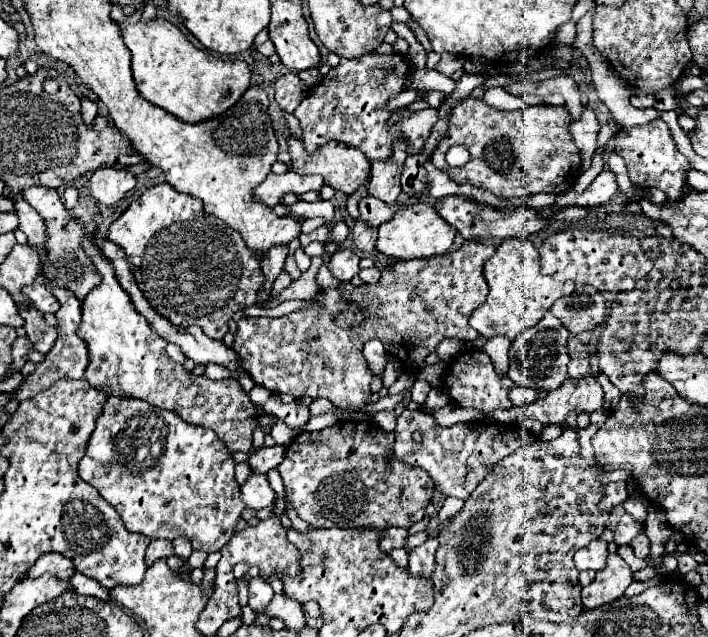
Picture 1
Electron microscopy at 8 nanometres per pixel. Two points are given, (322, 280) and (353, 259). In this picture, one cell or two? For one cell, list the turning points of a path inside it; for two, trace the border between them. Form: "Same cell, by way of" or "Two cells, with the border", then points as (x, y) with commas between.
Two cells, with the border (325, 266), (327, 269), (331, 271), (331, 274), (333, 274), (333, 276), (342, 283)

